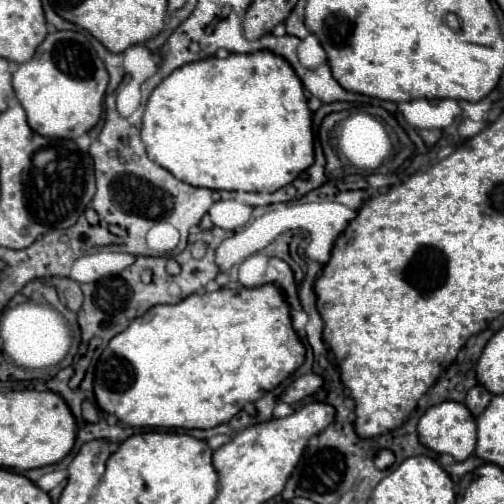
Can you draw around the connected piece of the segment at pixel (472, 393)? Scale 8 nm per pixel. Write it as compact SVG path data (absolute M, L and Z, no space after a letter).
M476 385L476 387L472 387L472 389L468 391L468 395L466 395L466 399L464 399L464 405L470 409L472 417L478 417L478 415L488 407L490 399L492 399L492 395L490 395L482 385Z

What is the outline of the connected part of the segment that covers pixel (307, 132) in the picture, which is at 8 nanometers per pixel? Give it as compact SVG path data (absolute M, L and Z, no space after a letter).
M272 51L230 53L228 57L208 57L172 71L150 95L142 131L148 157L168 169L176 179L194 187L228 191L274 193L290 185L314 163L312 113L304 95L304 85L290 63Z

